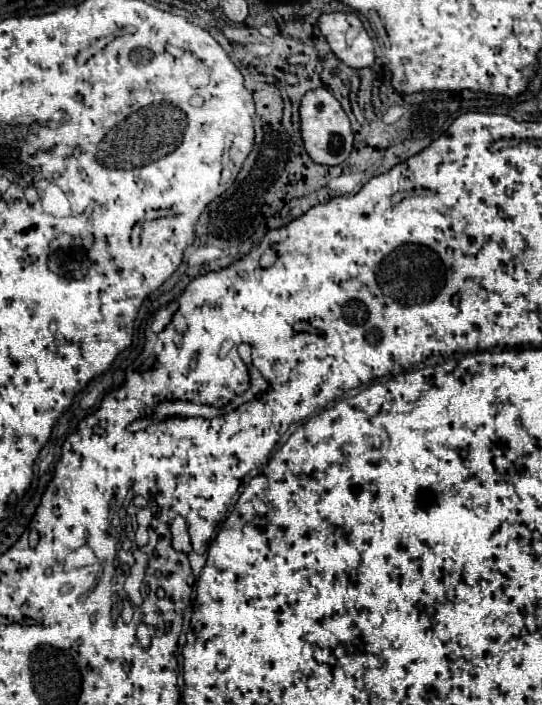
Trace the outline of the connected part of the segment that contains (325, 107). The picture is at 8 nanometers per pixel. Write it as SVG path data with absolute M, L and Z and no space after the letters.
M311 90L301 102L301 136L307 154L323 166L337 166L347 160L353 150L353 130L341 104L327 90Z

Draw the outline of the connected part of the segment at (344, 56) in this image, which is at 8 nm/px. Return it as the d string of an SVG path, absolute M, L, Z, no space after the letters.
M333 12L319 18L319 28L333 54L351 68L371 68L375 62L373 40L353 12Z

